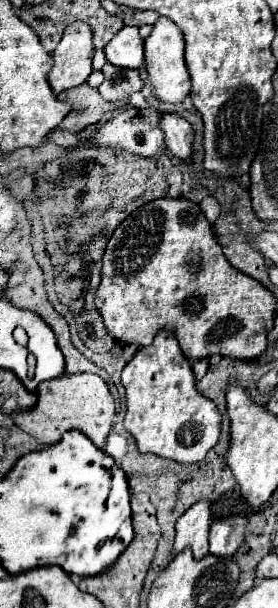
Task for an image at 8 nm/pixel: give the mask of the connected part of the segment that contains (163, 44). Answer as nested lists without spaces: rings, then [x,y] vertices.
[[[159,17],[153,25],[153,31],[145,37],[145,65],[153,83],[153,91],[159,101],[181,103],[191,91],[191,79],[183,59],[183,33],[181,29],[167,17]]]

